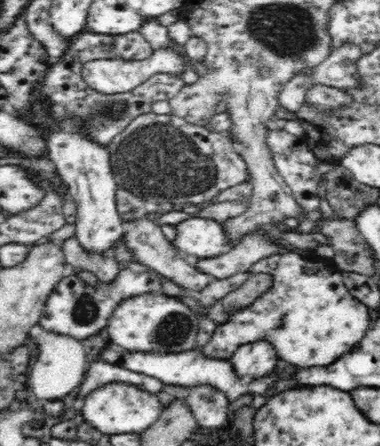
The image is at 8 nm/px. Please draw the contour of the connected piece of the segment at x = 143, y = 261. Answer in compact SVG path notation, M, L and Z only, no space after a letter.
M148 218L134 219L135 225L126 234L124 234L124 243L126 247L131 250L133 256L135 256L135 267L138 269L149 269L150 271L161 274L163 279L169 279L180 285L188 292L199 292L204 287L207 287L209 283L215 281L213 275L202 272L198 268L191 267L187 262L183 261L175 246L167 241L163 232L161 232L160 226L156 221L149 220Z

